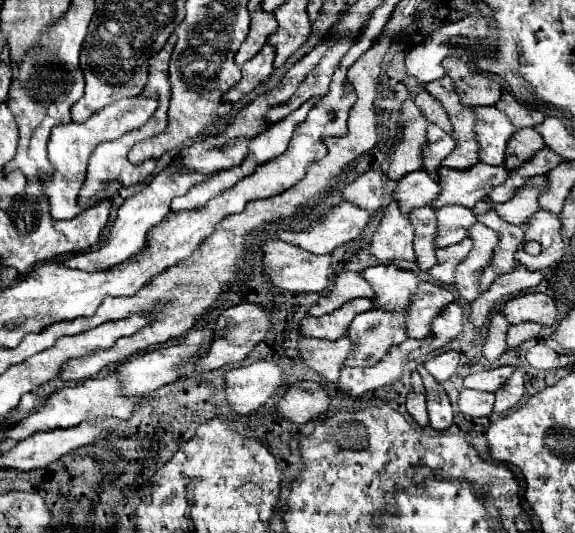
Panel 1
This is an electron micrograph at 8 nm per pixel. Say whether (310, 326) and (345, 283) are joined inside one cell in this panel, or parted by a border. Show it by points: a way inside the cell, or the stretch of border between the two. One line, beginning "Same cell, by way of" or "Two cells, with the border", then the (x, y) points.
Two cells, with the border (307, 315), (322, 317), (327, 315), (327, 313), (332, 313), (335, 309), (339, 309), (339, 307), (353, 299), (372, 299)

